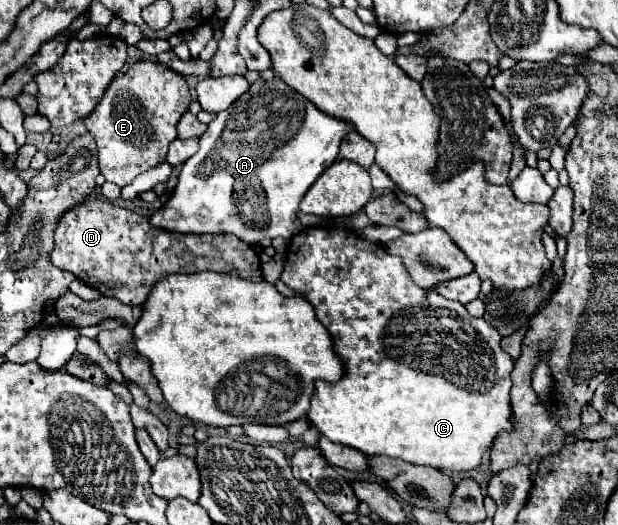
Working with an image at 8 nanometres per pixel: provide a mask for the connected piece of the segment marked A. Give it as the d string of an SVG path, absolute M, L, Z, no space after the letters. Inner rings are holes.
M257 80L225 112L207 126L201 146L179 174L177 188L169 202L151 218L151 224L183 234L235 234L247 244L259 244L269 238L293 238L303 230L297 210L309 186L335 162L339 144L353 126L345 120L321 112L313 102L289 88L283 80Z

